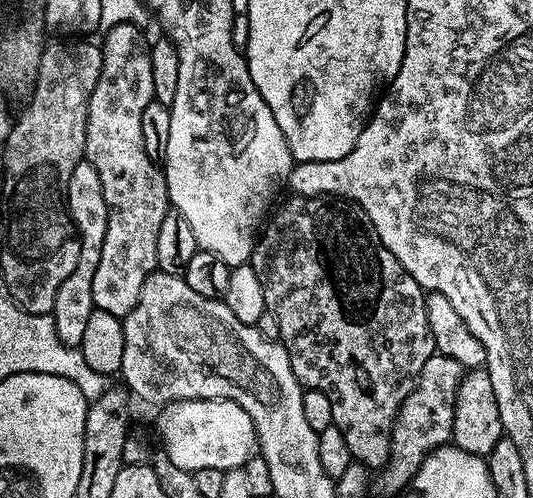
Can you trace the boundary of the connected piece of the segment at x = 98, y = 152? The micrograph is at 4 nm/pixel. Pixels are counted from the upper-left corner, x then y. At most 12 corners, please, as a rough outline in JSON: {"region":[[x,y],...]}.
{"region":[[114,24],[88,102],[108,234],[95,309],[124,318],[171,211],[144,150],[151,41]]}

